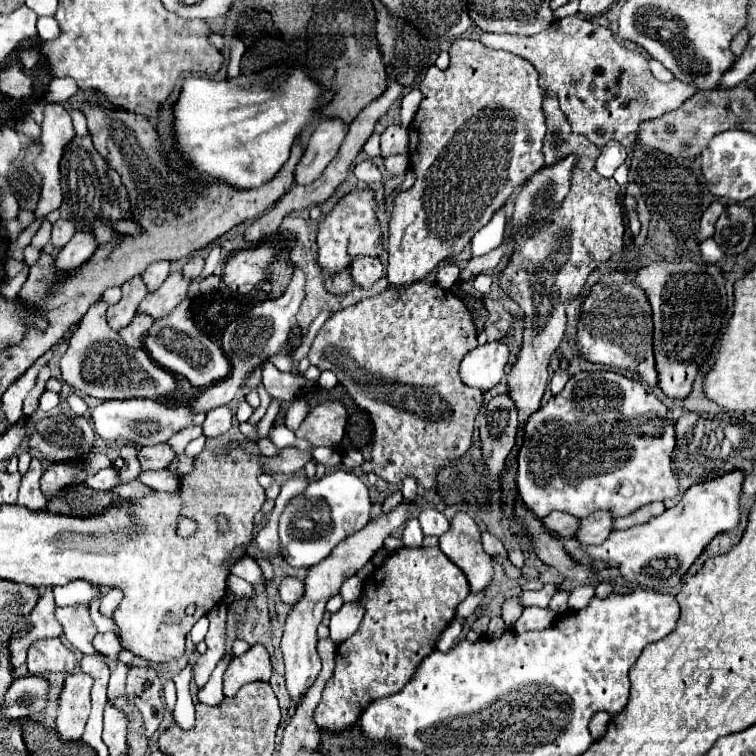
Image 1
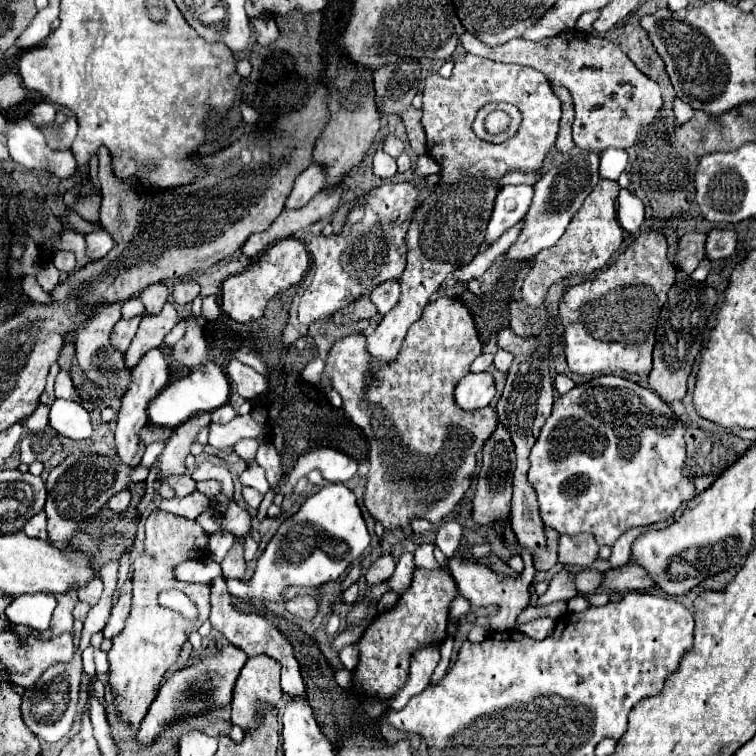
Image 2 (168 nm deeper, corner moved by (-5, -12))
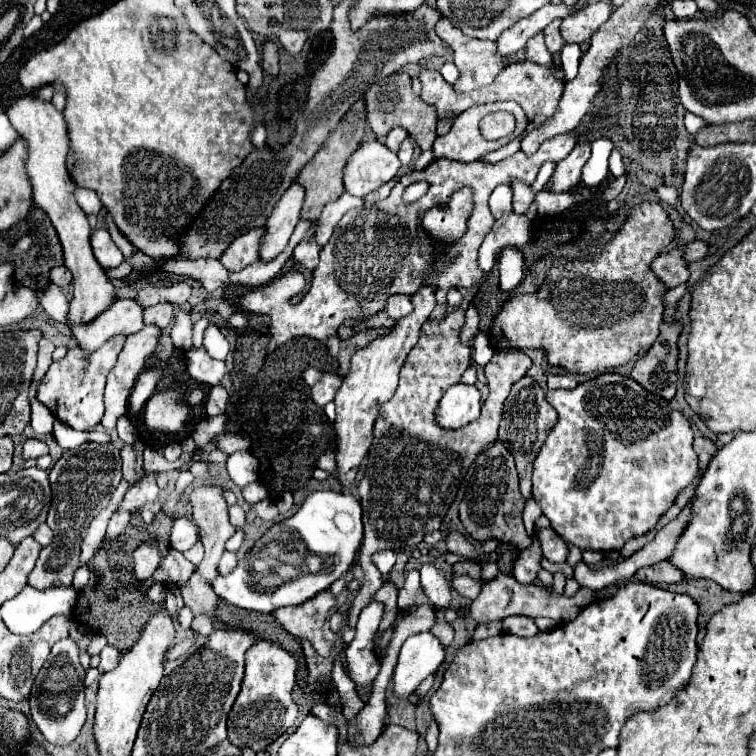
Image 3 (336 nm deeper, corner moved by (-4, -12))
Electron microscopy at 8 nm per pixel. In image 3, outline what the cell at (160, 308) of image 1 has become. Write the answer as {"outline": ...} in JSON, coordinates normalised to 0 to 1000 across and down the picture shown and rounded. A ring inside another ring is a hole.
{"outline":[[[192,431],[187,439],[181,439],[176,444],[168,444],[168,452],[165,452],[165,458],[163,458],[157,474],[155,474],[155,481],[152,481],[152,487],[142,497],[142,511],[139,511],[139,550],[134,556],[136,566],[149,569],[152,561],[155,561],[155,556],[160,550],[168,550],[168,526],[173,521],[173,513],[176,513],[184,492],[192,487],[197,471],[205,466],[205,460],[210,455],[210,444],[213,444],[213,437],[205,434],[205,431]]]}

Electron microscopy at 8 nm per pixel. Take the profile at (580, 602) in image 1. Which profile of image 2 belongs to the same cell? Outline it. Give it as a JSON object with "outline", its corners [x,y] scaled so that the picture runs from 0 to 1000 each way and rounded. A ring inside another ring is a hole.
{"outline":[[[759,788],[759,791],[754,791],[751,794],[751,810],[770,810],[770,807],[775,807],[775,804],[780,804],[783,799],[778,796],[778,791],[775,788]]]}

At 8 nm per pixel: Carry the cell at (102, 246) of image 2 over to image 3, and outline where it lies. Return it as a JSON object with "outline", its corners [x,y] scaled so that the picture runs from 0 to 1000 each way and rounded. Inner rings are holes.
{"outline":[[[126,304],[120,310],[120,325],[123,325],[123,336],[128,341],[128,347],[139,354],[155,354],[165,341],[160,336],[160,331],[155,328],[155,323],[147,317],[147,310],[142,304]]]}

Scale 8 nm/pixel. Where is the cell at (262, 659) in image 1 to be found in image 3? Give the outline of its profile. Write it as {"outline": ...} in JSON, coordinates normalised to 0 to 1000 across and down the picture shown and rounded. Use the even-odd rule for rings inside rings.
{"outline":[[[343,847],[337,854],[329,857],[327,862],[327,873],[324,873],[324,897],[321,897],[321,910],[303,942],[303,952],[300,952],[300,976],[308,987],[313,987],[316,992],[321,989],[332,989],[335,995],[348,995],[356,989],[358,981],[364,981],[372,971],[377,971],[393,952],[393,931],[388,929],[388,910],[390,910],[390,886],[393,886],[393,876],[390,870],[374,860],[369,852],[361,852],[356,847]]]}

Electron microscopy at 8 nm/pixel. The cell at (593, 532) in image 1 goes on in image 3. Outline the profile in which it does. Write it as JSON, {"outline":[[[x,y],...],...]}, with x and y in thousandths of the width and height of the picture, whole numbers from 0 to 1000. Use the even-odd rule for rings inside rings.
{"outline":[[[710,698],[708,709],[710,709],[713,720],[716,720],[718,738],[724,738],[726,743],[750,741],[750,722],[747,722],[745,712],[731,698]]]}

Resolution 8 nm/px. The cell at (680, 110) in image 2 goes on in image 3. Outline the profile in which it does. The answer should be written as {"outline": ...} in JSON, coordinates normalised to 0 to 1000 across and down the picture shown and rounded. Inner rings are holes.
{"outline":[[[911,148],[906,151],[906,167],[909,167],[909,172],[911,172],[917,180],[930,169],[930,164],[935,167],[935,161],[933,161],[930,156],[925,156],[925,153],[919,153],[919,151],[911,151]]]}

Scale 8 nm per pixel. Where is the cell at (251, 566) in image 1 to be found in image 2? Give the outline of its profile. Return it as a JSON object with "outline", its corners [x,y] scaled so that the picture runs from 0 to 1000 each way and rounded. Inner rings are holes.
{"outline":[[[312,712],[304,730],[294,741],[294,759],[296,765],[315,765],[323,767],[325,743],[323,743],[323,712]]]}

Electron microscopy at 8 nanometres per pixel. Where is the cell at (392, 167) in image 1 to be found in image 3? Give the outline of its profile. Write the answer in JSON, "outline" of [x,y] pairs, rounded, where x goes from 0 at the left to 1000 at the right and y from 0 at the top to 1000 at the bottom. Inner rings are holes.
{"outline":[[[536,183],[528,196],[528,212],[538,222],[544,217],[544,209],[546,209],[546,188],[544,188],[544,183]]]}

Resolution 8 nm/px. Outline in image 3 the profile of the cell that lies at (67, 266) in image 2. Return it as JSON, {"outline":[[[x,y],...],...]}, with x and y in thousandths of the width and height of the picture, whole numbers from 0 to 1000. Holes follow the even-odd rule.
{"outline":[[[75,352],[67,357],[67,373],[73,373],[81,381],[89,381],[94,376],[94,360],[86,352]]]}

